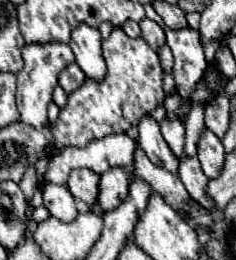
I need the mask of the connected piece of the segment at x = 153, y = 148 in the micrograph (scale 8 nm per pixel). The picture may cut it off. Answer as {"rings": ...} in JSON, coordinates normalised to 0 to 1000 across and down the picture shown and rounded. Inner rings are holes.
{"rings":[[[606,442],[589,458],[581,496],[589,496],[589,558],[606,565],[606,581],[623,588],[623,604],[657,635],[674,635],[674,642],[725,658],[733,673],[750,673],[750,627],[758,627],[758,612],[725,596],[699,535],[691,535],[691,519],[674,504],[674,473],[640,442]]]}

